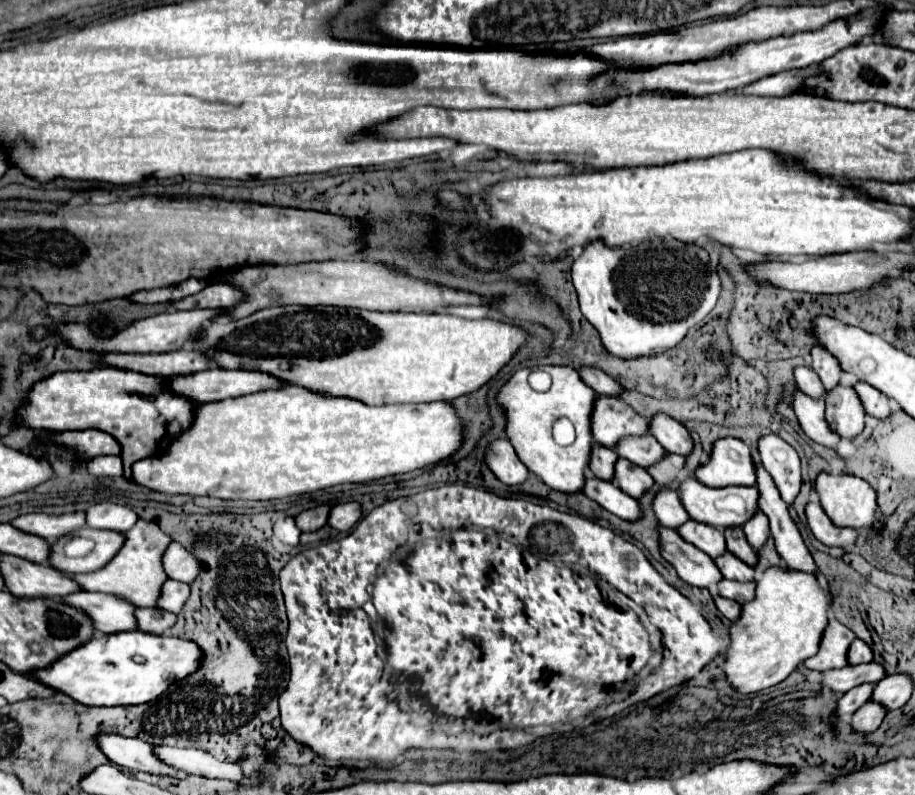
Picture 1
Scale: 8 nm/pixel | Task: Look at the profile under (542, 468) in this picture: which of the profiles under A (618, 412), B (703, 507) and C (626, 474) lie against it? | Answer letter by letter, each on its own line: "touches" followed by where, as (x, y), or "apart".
A: touches (590, 419)
B: apart
C: apart

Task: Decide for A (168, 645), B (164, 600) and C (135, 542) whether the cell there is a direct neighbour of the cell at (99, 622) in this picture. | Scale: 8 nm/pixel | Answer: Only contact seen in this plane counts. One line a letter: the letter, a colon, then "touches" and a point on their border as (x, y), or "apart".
A: touches (114, 633)
B: apart
C: touches (110, 595)

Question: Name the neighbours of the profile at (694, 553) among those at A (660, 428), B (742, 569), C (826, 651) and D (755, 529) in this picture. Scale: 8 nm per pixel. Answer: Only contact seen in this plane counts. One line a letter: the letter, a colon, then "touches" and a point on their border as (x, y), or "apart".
A: apart
B: touches (718, 568)
C: apart
D: apart

